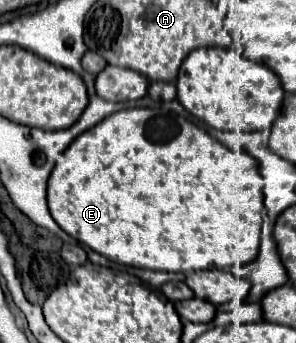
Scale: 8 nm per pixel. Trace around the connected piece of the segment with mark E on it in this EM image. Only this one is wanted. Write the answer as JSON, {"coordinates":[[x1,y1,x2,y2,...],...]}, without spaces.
{"coordinates":[[129,108,129,110,119,110,107,120,99,122,95,128,89,128,81,136,73,140,73,144,63,152,59,162,55,164,51,178,49,178,49,188,47,188,47,200,49,200,49,212,53,220,73,238,79,242,87,244,95,252,111,258,113,262,127,264,127,266,137,266,137,268,147,268,147,270,161,270,167,272,190,273,193,271,217,268,220,270,235,270,233,272,237,278,239,268,245,266,247,262,255,260,259,252,261,241,261,228,263,222,267,220,264,205,264,180,259,173,259,166,255,164,255,158,247,156,243,150,231,150,225,144,217,142,213,136,209,136,205,130,195,126,193,122,177,116,175,112,161,110,161,108]]}

